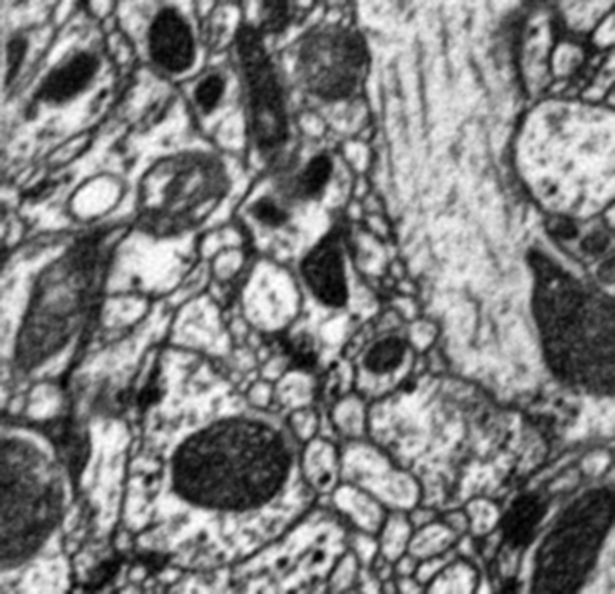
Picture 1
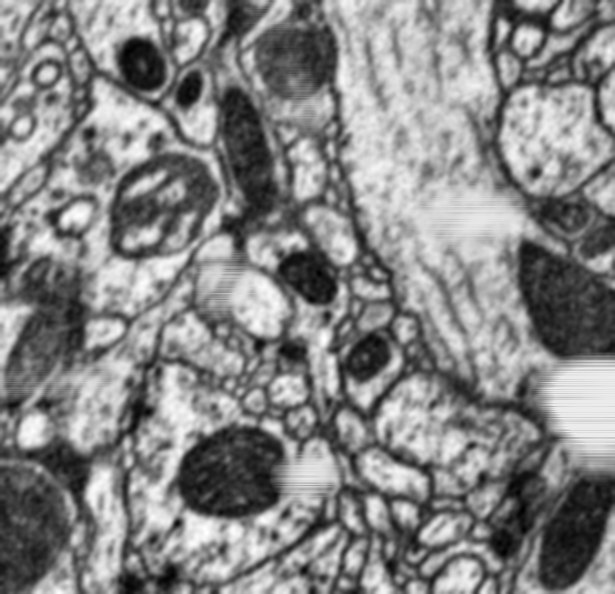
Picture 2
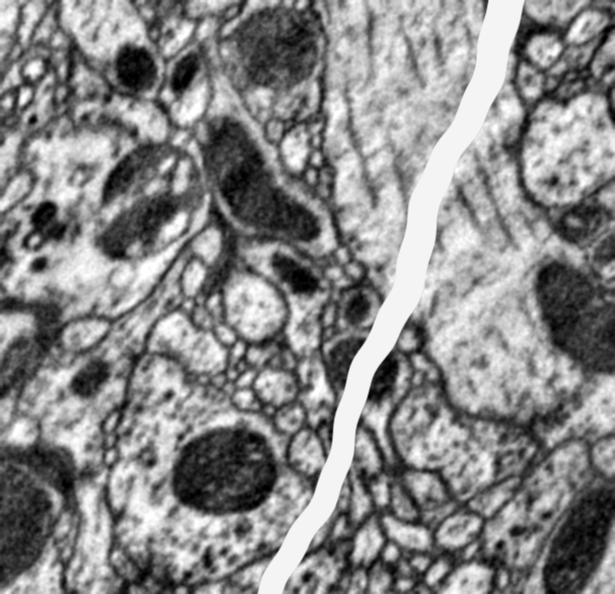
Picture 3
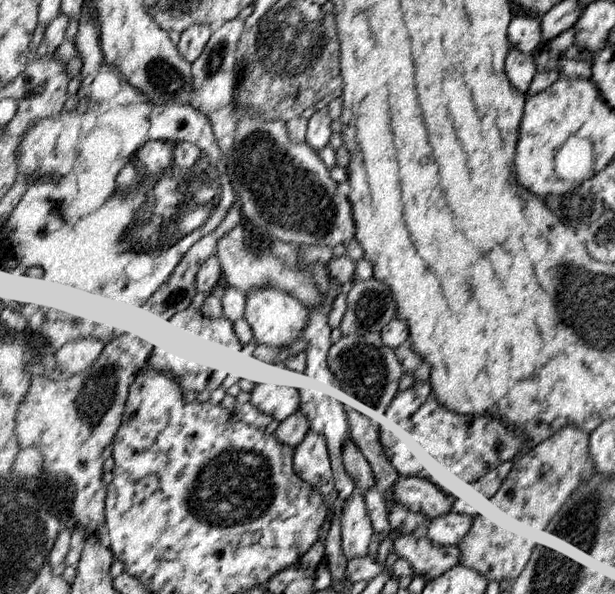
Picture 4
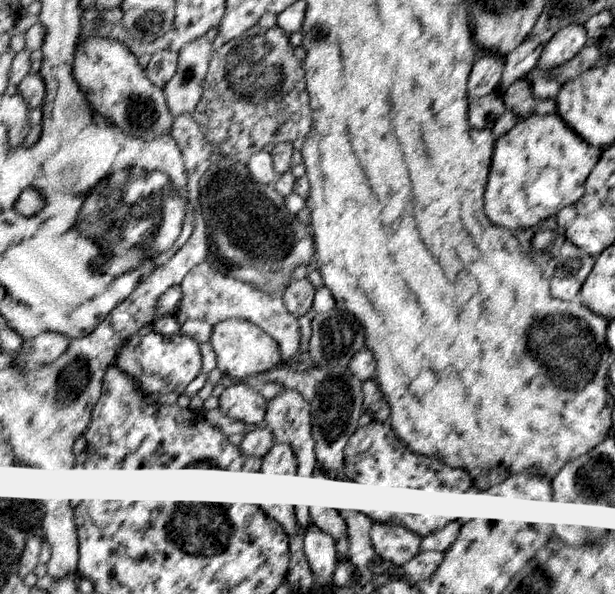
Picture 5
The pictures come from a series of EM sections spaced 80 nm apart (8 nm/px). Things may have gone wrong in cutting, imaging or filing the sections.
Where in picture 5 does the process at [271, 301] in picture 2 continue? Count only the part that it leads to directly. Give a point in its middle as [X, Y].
[244, 351]

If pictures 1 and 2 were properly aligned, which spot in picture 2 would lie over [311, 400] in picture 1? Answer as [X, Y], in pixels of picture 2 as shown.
[307, 400]

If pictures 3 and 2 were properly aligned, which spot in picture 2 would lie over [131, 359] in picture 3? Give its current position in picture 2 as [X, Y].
[142, 363]

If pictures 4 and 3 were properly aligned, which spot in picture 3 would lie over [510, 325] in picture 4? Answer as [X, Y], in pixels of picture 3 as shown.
[512, 344]

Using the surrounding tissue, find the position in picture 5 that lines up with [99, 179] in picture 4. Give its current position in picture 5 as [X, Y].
[66, 206]

